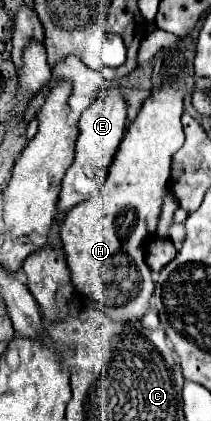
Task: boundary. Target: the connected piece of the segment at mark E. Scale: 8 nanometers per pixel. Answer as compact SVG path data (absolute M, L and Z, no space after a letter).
M112 87L106 89L98 99L92 101L92 105L82 113L80 117L80 137L76 141L76 153L74 153L74 161L68 167L64 179L62 179L62 191L60 191L60 199L58 199L58 217L56 221L62 219L64 211L68 211L70 207L90 199L92 193L98 191L98 187L102 187L102 183L106 181L108 175L108 167L114 159L116 147L120 145L124 131L126 131L126 123L128 123L128 111L126 111L126 97L122 95L120 87Z

